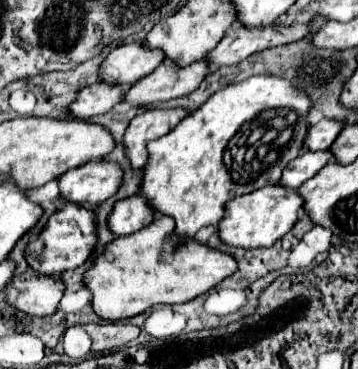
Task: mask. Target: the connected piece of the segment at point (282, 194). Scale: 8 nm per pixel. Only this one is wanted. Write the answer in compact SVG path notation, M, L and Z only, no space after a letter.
M282 184L266 186L260 190L254 190L252 194L234 198L228 204L228 214L218 224L218 234L222 242L228 246L240 246L240 248L272 246L276 240L280 240L284 234L288 234L294 228L302 206L304 206L304 200L298 194L298 190L286 188Z

